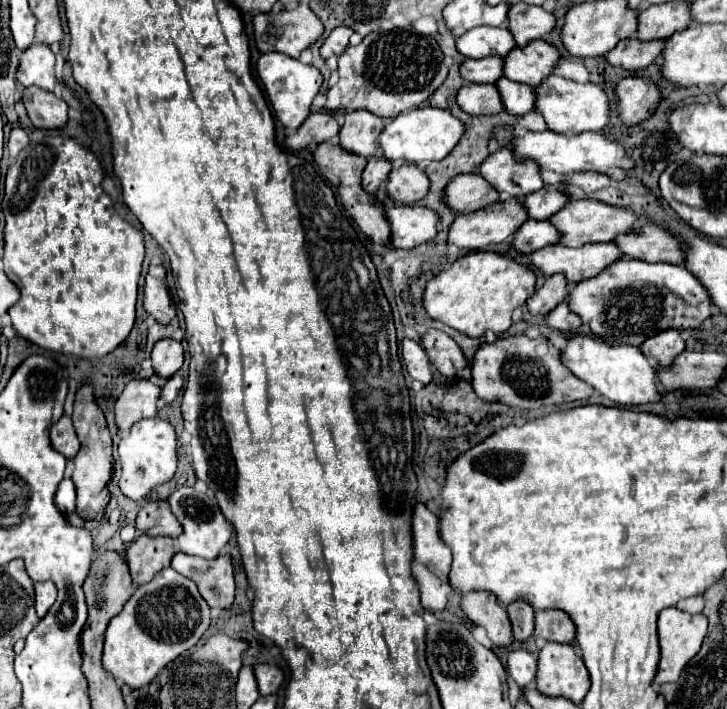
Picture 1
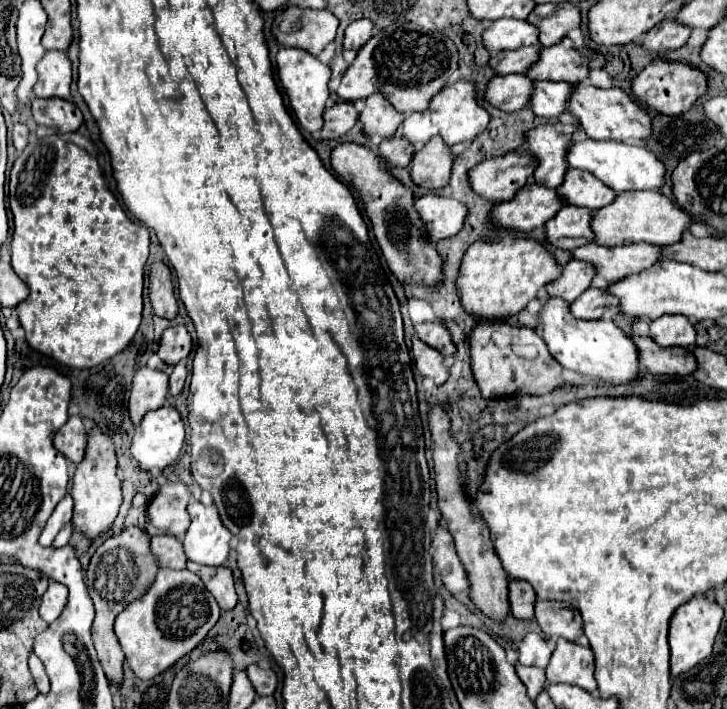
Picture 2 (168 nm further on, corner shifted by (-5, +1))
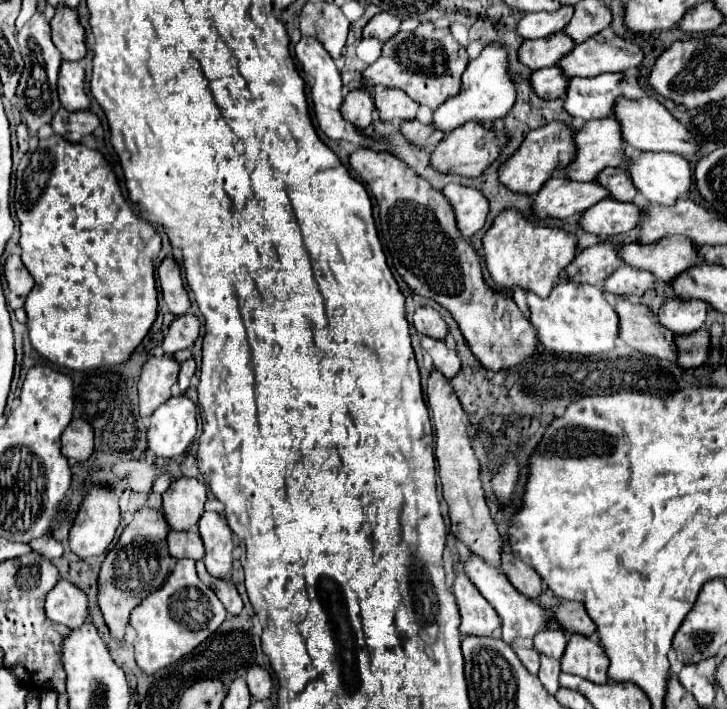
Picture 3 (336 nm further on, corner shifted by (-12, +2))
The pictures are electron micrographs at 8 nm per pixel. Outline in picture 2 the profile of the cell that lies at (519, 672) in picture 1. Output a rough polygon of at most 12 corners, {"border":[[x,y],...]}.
{"border":[[537,633],[519,645],[519,663],[547,667],[551,649]]}

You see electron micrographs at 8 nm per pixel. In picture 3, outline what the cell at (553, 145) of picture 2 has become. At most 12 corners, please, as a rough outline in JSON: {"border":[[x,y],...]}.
{"border":[[612,116],[576,128],[570,180],[590,182],[624,164],[620,126]]}

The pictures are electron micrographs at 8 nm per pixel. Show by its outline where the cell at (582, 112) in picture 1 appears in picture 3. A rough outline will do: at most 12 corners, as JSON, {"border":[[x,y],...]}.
{"border":[[652,96],[616,100],[612,116],[636,150],[690,156],[698,144]]}

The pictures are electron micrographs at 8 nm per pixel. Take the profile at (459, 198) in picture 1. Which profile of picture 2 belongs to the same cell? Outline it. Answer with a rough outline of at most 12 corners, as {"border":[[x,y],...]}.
{"border":[[527,151],[485,159],[469,183],[491,201],[515,197],[535,171]]}

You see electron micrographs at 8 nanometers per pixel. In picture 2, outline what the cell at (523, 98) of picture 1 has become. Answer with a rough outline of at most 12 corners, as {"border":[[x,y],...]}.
{"border":[[537,81],[531,109],[541,117],[567,111],[575,85]]}

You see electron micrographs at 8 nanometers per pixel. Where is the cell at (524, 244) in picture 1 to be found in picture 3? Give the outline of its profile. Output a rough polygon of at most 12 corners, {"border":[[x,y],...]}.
{"border":[[604,198],[578,226],[602,240],[632,230],[638,206]]}

